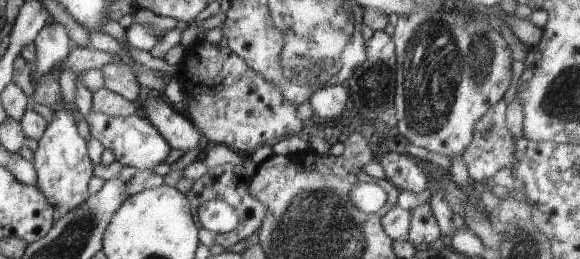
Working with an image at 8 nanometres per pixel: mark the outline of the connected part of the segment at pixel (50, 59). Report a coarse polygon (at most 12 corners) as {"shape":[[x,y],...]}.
{"shape":[[58,22],[42,27],[33,44],[33,84],[76,45]]}

